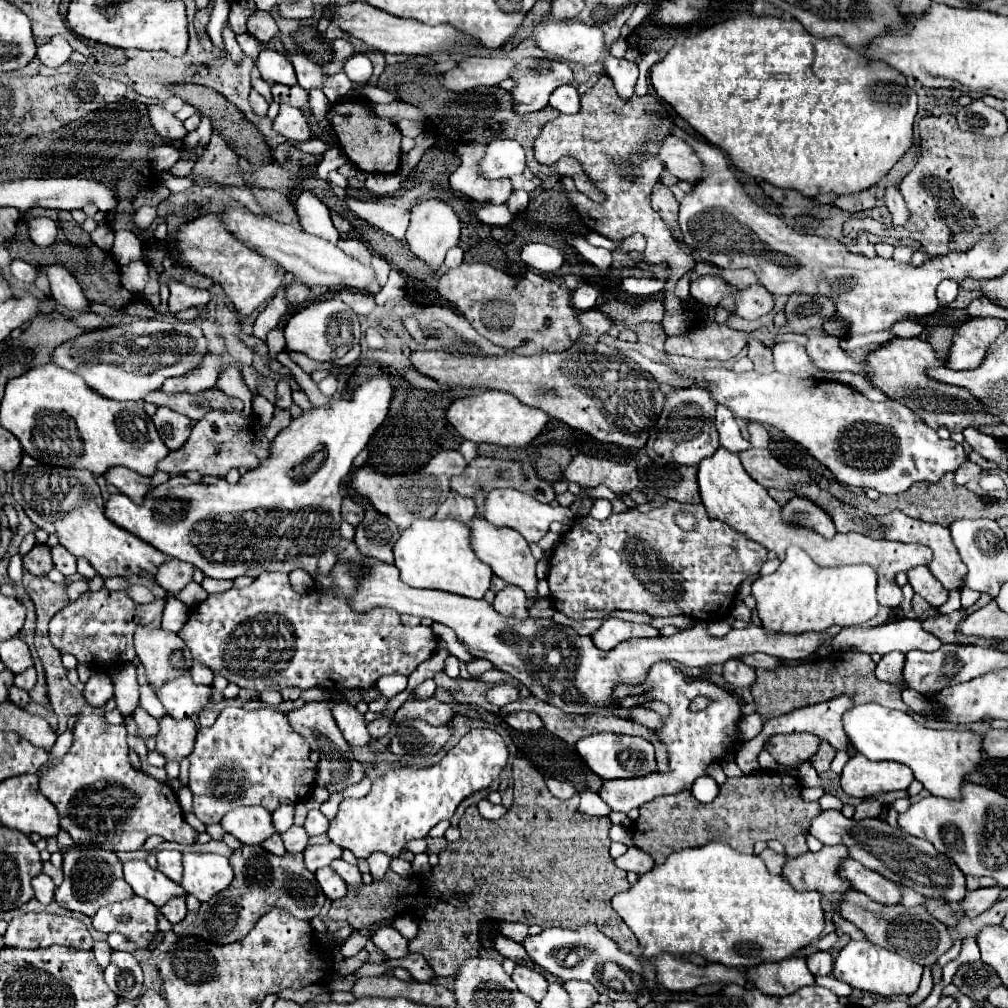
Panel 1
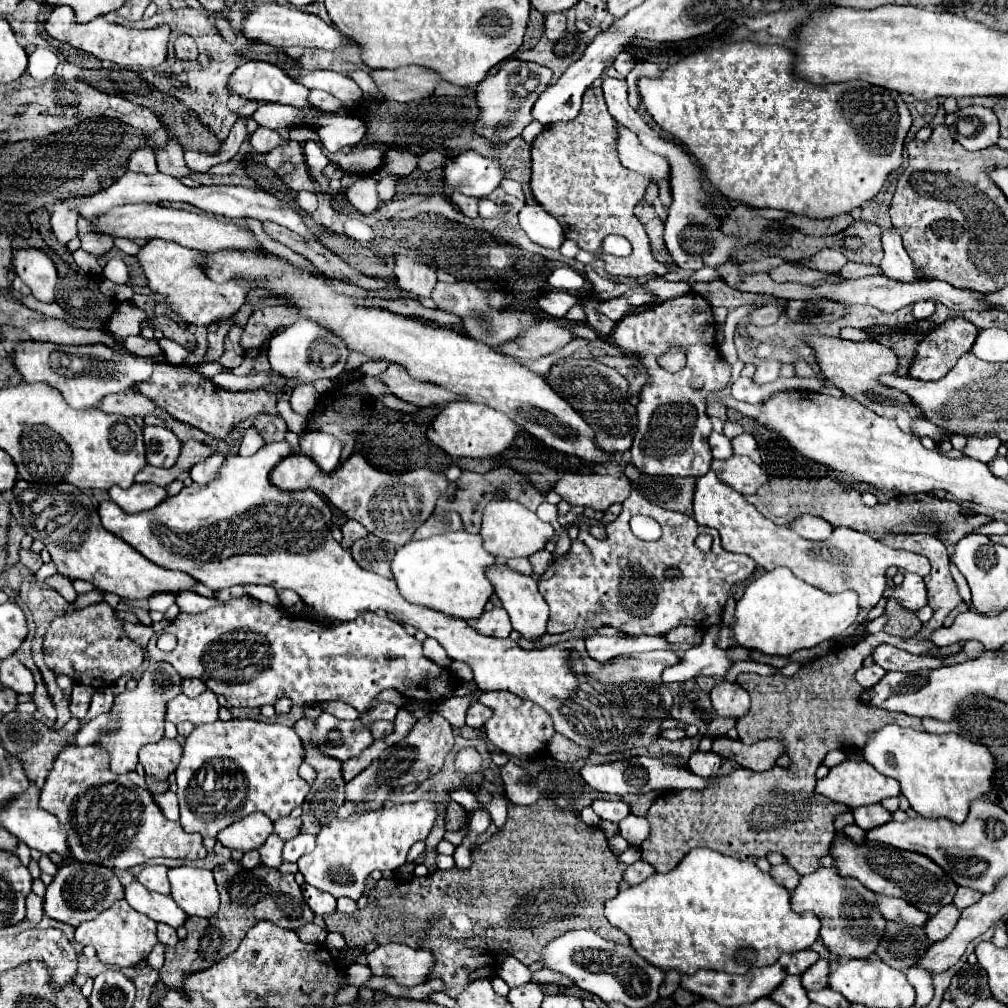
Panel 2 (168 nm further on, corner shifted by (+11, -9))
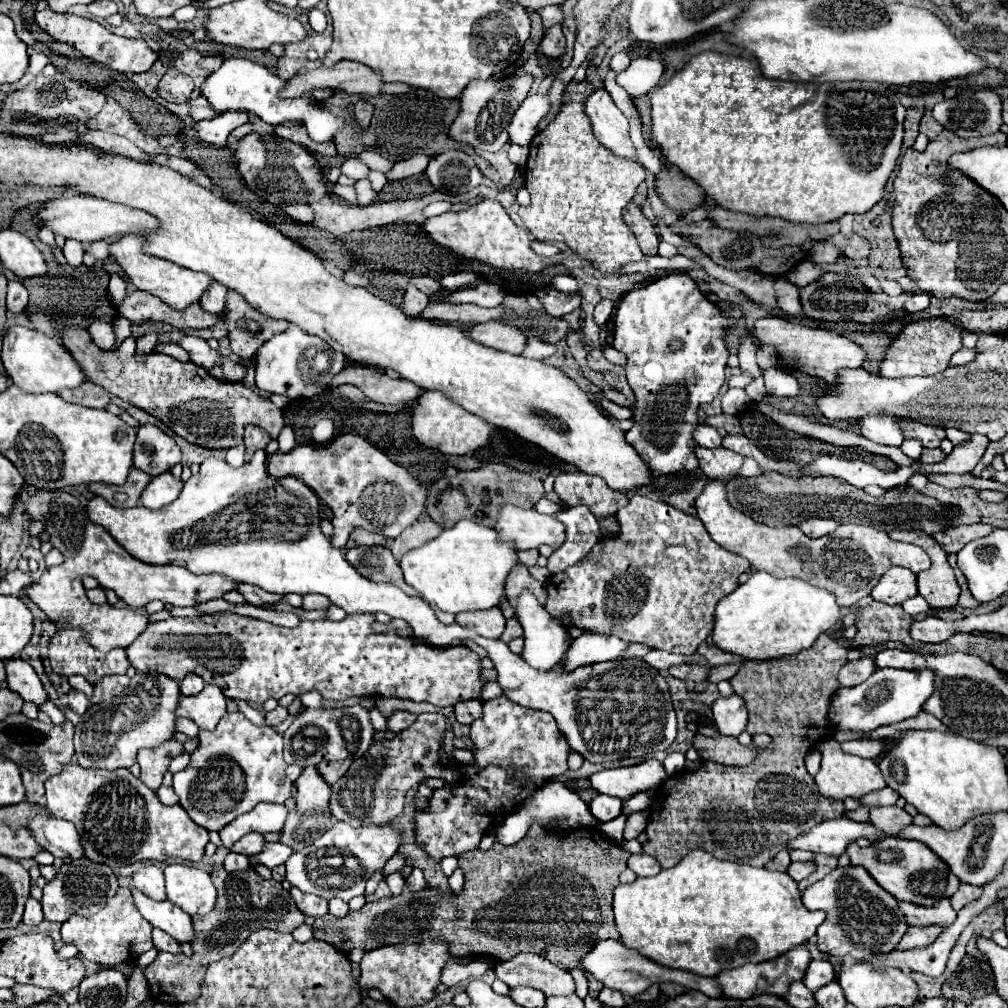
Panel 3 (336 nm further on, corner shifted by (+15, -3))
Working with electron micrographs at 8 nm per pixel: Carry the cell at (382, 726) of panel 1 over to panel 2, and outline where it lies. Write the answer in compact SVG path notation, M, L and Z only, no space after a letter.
M376 721L372 727L370 727L370 733L372 733L372 737L374 739L382 739L382 737L386 737L388 733L392 733L392 723L390 721Z

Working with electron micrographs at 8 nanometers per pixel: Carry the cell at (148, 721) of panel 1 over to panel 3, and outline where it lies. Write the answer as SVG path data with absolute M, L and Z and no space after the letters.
M136 673L130 685L116 697L90 705L80 717L74 735L76 761L86 769L130 769L142 747L158 747L176 733L176 705L180 701L178 681L160 673Z

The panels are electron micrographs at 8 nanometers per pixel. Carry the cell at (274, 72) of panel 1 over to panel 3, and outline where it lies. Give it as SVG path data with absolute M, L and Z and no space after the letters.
M224 59L224 63L220 65L220 69L216 69L200 87L202 97L206 97L206 101L210 103L210 107L218 113L224 111L246 111L246 113L254 113L260 119L264 119L270 125L280 125L284 121L304 121L308 135L322 143L322 141L330 141L334 139L334 135L338 131L342 131L348 123L346 117L336 117L328 111L322 111L316 101L310 95L304 97L296 97L294 101L284 101L278 97L278 91L282 89L284 79L280 79L278 75L266 71L266 67L248 61L248 59Z

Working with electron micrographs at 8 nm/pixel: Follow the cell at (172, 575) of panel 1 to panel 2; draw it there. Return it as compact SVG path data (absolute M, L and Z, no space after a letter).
M172 591L156 593L156 595L150 597L150 609L164 613L170 605L174 605L174 601L176 601L176 593L172 593Z

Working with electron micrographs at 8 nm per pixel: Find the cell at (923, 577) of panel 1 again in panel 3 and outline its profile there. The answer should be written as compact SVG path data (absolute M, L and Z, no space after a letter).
M904 567L888 569L888 573L884 573L884 577L872 591L872 599L882 601L886 605L898 605L916 595L918 595L916 575Z

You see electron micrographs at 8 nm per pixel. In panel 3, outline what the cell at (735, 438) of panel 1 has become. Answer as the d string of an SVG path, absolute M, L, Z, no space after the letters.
M704 423L696 425L696 429L692 431L692 437L700 447L710 447L712 449L712 447L722 445L722 437L718 435L718 431L714 427L710 427L710 425L704 425Z

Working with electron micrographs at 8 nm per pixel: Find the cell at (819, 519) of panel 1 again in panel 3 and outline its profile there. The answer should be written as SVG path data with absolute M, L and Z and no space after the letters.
M808 519L808 521L802 521L802 523L800 523L800 529L802 529L808 537L812 537L812 539L822 537L822 535L828 535L828 533L832 533L836 527L838 527L838 523L832 521L832 519Z

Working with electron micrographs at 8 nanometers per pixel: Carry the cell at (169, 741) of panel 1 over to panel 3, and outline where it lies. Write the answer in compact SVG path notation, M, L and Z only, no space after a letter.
M176 739L166 741L156 749L140 749L138 765L140 765L140 779L146 787L158 789L162 785L162 777L170 767L170 761L184 751L184 745Z

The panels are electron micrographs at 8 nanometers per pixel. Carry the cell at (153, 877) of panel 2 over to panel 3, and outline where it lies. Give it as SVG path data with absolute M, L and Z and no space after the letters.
M144 865L140 871L136 871L132 875L134 885L140 893L144 893L146 897L152 897L154 901L164 901L166 899L166 891L164 891L164 873L160 865Z

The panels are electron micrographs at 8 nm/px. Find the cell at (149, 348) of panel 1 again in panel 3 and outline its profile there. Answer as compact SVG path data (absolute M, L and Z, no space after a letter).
M10 327L4 333L4 347L2 347L2 363L6 363L6 373L12 377L14 385L28 393L46 393L46 391L60 391L60 389L74 389L86 381L80 365L72 359L72 355L58 345L54 339L46 337L44 333L28 327Z

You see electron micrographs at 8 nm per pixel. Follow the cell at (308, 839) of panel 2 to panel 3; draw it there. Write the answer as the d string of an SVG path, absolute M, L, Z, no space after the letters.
M266 843L264 851L256 853L250 857L250 867L254 867L256 863L268 867L268 869L274 869L276 865L284 863L288 857L290 857L292 849L288 845L280 845L280 843Z

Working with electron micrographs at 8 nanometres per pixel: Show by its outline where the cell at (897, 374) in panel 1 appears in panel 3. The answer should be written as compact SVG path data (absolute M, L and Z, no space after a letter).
M764 317L754 323L752 335L758 339L762 345L772 345L782 359L792 359L796 361L798 369L806 375L820 377L826 383L834 383L836 369L842 367L862 367L866 353L860 345L850 341L848 337L836 335L834 331L822 331L822 329L810 329L800 323L792 323L780 317Z

